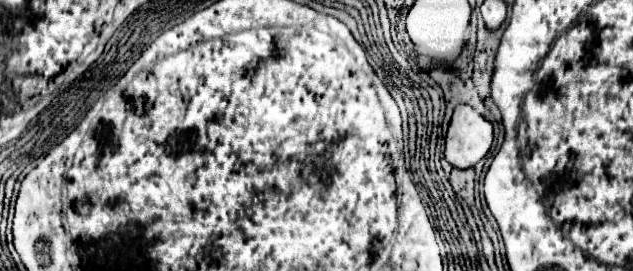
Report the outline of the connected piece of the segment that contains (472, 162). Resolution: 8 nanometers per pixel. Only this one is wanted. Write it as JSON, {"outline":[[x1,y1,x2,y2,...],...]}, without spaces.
{"outline":[[470,106,454,110,446,134,446,160,454,168,476,166,492,148,492,124]]}

